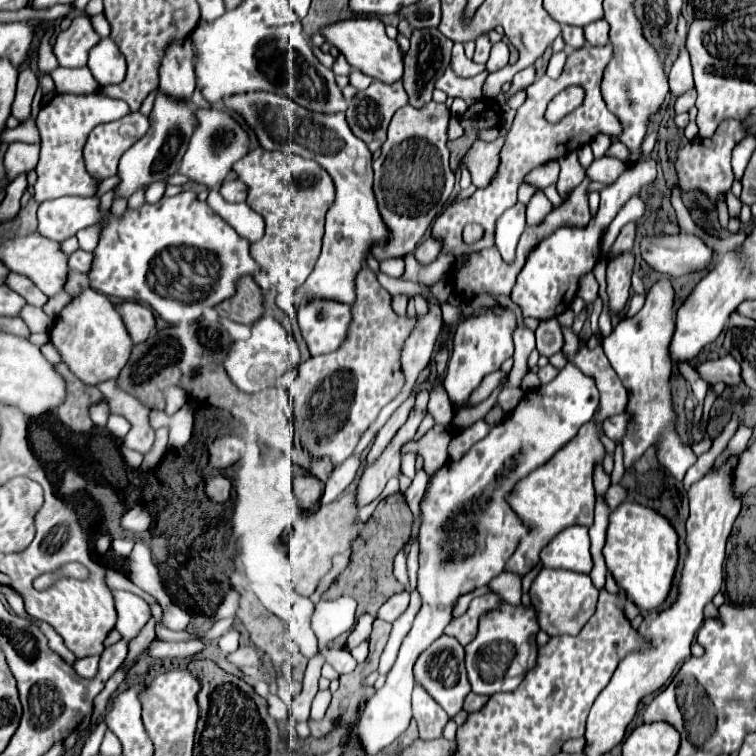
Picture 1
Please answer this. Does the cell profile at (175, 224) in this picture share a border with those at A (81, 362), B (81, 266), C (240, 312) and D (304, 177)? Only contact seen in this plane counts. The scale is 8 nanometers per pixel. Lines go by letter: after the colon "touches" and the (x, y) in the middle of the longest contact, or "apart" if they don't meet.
A: touches (99, 291)
B: touches (92, 262)
C: touches (234, 288)
D: touches (253, 257)

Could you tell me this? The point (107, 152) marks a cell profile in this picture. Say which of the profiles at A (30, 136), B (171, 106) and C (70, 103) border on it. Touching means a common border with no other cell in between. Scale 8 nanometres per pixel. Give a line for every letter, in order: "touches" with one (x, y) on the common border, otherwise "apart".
A: apart
B: touches (133, 144)
C: touches (85, 143)

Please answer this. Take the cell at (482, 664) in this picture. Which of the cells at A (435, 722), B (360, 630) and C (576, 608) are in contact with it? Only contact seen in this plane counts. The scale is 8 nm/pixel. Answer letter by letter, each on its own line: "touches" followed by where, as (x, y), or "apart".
A: apart
B: apart
C: touches (537, 616)

